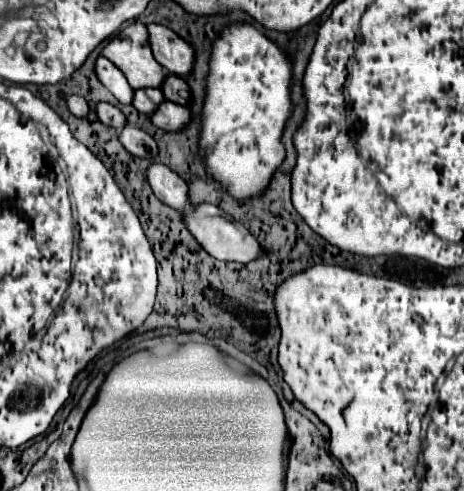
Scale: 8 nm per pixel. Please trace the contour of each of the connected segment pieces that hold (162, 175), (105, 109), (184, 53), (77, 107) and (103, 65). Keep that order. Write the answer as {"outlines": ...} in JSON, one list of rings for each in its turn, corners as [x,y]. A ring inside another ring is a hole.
{"outlines":[[[[151,163],[145,173],[147,173],[147,181],[159,201],[163,201],[165,205],[169,205],[177,211],[183,211],[189,205],[185,181],[177,173],[173,173],[167,165]]],[[[97,103],[97,117],[99,117],[101,123],[111,125],[111,127],[115,127],[115,129],[121,129],[121,127],[125,125],[123,113],[121,113],[117,107],[109,105],[109,103]]],[[[151,23],[147,25],[149,43],[155,61],[165,67],[169,73],[187,75],[193,69],[193,47],[187,45],[177,33],[165,25]]],[[[69,95],[69,97],[65,97],[65,101],[67,101],[67,107],[69,107],[69,111],[71,111],[73,115],[77,115],[77,117],[85,117],[85,115],[87,115],[89,105],[87,105],[87,101],[85,101],[83,97],[79,97],[79,95]]],[[[97,57],[97,61],[95,61],[95,73],[97,73],[97,79],[115,95],[115,99],[119,103],[123,103],[123,105],[131,103],[133,89],[129,87],[129,83],[123,77],[123,73],[109,59]]]]}

